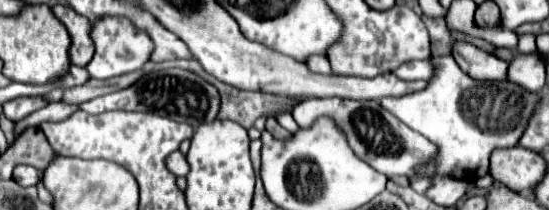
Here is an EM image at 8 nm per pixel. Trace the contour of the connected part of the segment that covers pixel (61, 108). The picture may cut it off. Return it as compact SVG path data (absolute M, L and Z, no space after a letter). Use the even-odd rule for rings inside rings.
M49 103L45 105L43 109L31 113L27 119L19 121L19 133L25 129L25 127L35 127L39 125L41 121L45 119L53 119L53 121L61 121L61 119L67 119L71 113L75 113L79 107L77 105L65 105L65 103Z

